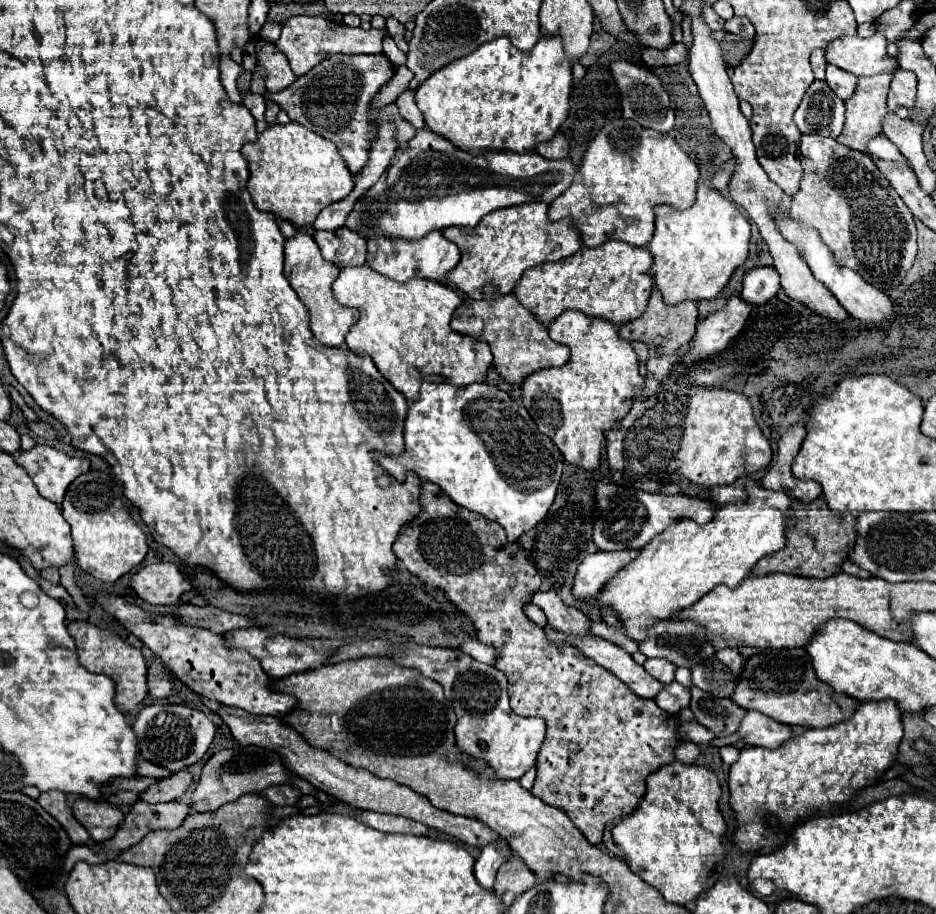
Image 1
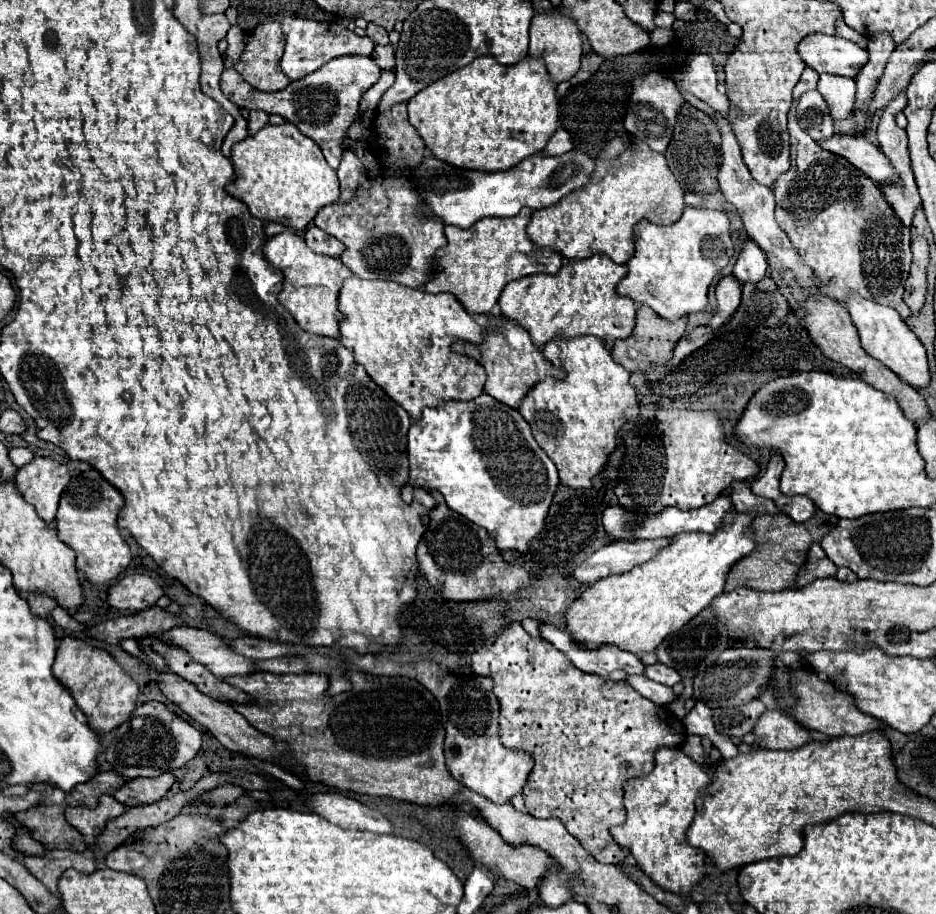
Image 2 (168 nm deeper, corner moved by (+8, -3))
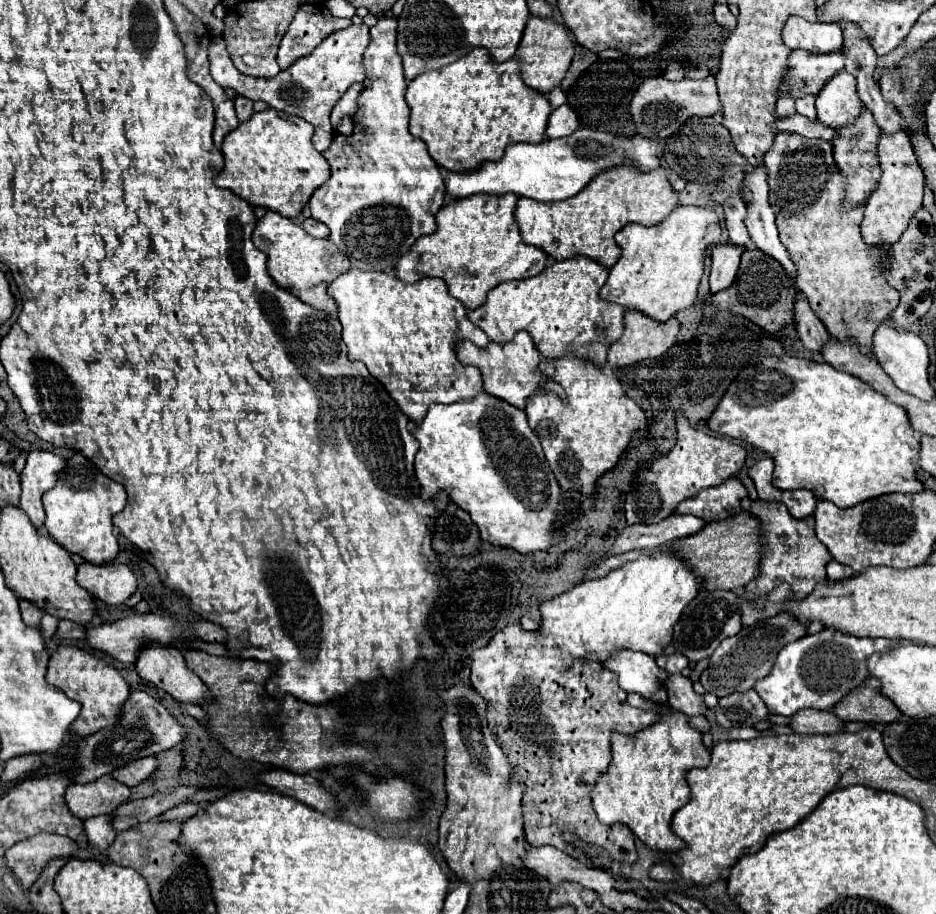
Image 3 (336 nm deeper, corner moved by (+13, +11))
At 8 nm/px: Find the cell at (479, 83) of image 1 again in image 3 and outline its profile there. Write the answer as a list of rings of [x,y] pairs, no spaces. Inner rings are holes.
[[[474,48],[470,54],[440,70],[430,70],[416,76],[412,82],[408,82],[406,102],[410,106],[410,134],[424,140],[436,164],[452,172],[474,170],[486,160],[500,160],[508,144],[544,140],[546,122],[552,112],[548,98],[522,82],[518,58],[498,64],[492,62],[488,50],[484,48]]]

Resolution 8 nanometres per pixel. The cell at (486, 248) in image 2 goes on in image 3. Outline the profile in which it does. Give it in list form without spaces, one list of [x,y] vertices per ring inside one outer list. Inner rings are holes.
[[[476,194],[440,208],[436,214],[438,230],[420,238],[416,246],[412,246],[412,250],[400,258],[396,276],[404,282],[416,282],[424,276],[442,278],[454,298],[458,298],[466,308],[478,308],[484,304],[488,290],[500,282],[540,274],[548,264],[548,254],[522,242],[514,218],[516,202],[516,194]]]

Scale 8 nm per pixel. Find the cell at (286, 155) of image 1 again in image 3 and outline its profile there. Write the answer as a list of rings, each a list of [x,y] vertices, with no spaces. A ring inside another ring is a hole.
[[[274,108],[256,112],[224,138],[224,170],[214,184],[232,190],[252,206],[264,206],[286,218],[298,216],[312,192],[330,178],[330,166],[312,146],[312,134],[314,128],[302,118],[292,122]]]

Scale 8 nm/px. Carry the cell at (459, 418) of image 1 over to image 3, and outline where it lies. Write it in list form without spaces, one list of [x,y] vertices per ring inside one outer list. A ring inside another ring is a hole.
[[[480,392],[472,400],[460,400],[454,404],[430,404],[424,420],[416,424],[414,432],[420,448],[414,460],[414,472],[420,482],[420,498],[430,500],[438,490],[452,494],[452,500],[472,516],[472,522],[480,528],[480,536],[496,546],[508,546],[522,554],[534,550],[548,550],[558,538],[552,532],[552,524],[558,510],[560,486],[544,458],[540,440],[530,430],[526,412]]]

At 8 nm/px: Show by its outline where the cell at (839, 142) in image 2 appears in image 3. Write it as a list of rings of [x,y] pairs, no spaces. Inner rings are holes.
[[[792,114],[786,120],[778,118],[776,132],[780,132],[780,130],[790,130],[790,132],[796,132],[796,134],[806,136],[806,138],[822,138],[822,140],[828,140],[828,142],[832,142],[834,138],[840,138],[838,130],[832,130],[830,126],[824,126],[818,120],[808,120],[800,114]]]

